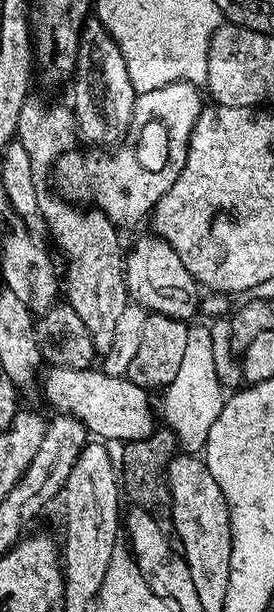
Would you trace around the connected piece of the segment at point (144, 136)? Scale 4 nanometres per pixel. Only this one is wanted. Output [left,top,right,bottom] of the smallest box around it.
[53,84,205,226]

